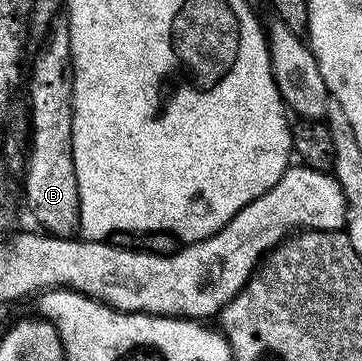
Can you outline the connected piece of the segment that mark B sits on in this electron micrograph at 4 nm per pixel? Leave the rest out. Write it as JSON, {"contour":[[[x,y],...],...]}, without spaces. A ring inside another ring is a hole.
{"contour":[[[67,23],[51,25],[52,33],[44,44],[44,49],[32,64],[32,81],[28,84],[28,108],[32,111],[32,132],[30,128],[30,151],[26,156],[23,173],[22,196],[28,199],[28,208],[45,233],[53,236],[71,237],[80,227],[80,199],[78,198],[78,178],[74,172],[72,157],[72,47]]]}

